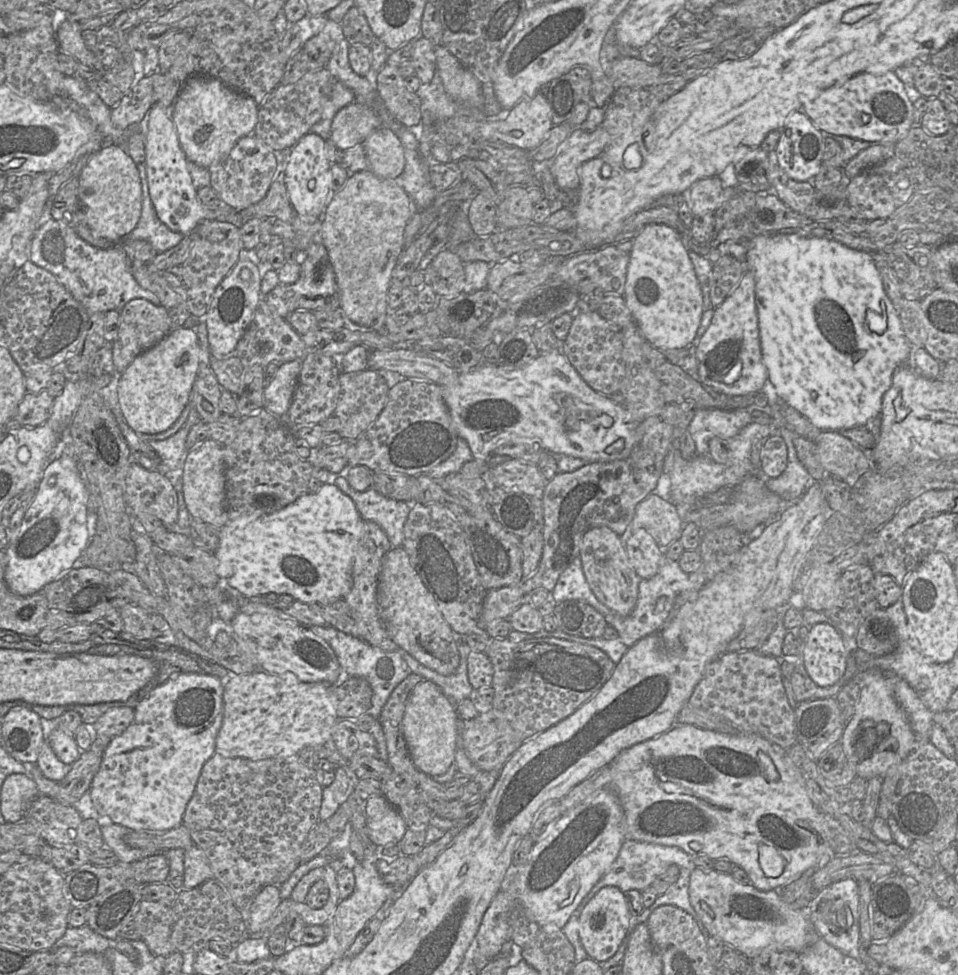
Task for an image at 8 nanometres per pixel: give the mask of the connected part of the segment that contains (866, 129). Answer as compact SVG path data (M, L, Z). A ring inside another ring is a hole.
M893 71L881 75L861 72L823 89L814 100L800 94L799 101L806 116L823 135L848 136L881 145L895 144L914 125L912 102Z

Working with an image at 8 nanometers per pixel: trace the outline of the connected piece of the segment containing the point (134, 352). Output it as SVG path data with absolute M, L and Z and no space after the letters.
M143 298L129 301L120 311L120 325L117 338L112 342L113 363L117 372L122 373L134 359L155 346L171 331L169 310L154 305Z

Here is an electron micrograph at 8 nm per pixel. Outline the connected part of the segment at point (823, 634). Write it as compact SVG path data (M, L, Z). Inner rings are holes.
M830 623L812 625L803 644L802 656L810 678L821 687L832 686L843 676L852 641L847 641Z

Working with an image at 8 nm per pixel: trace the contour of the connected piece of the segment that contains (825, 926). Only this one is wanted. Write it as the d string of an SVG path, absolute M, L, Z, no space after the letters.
M842 879L817 891L808 906L807 915L814 929L828 944L842 953L858 959L861 935L859 883L855 879Z

